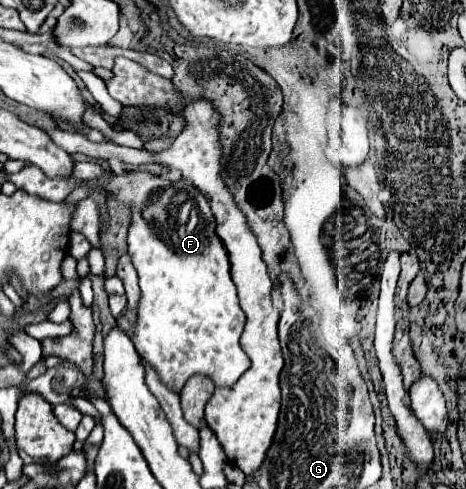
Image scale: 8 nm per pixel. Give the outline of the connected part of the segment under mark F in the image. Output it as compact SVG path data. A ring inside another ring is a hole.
M77 162L77 178L103 178L107 194L115 194L131 210L131 226L127 234L129 256L139 274L141 296L135 306L131 322L133 344L137 354L159 374L159 380L173 392L179 392L185 382L195 376L207 376L217 388L233 388L243 372L249 370L249 356L239 346L239 338L245 326L245 312L239 306L237 286L227 266L229 252L217 236L215 216L209 206L209 198L197 188L177 188L167 178L149 172L109 172L99 162ZM203 274L209 278L203 284Z

